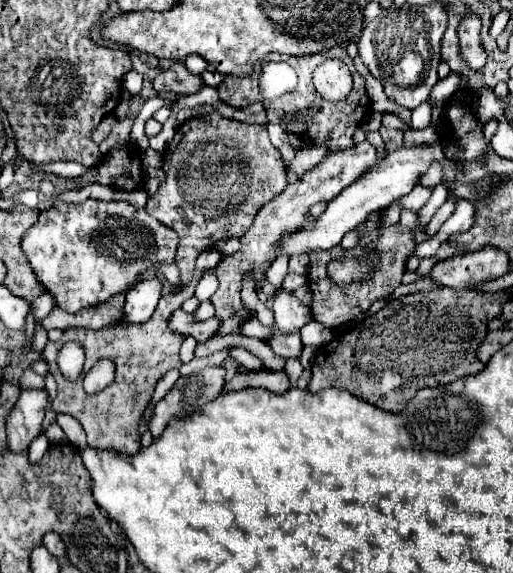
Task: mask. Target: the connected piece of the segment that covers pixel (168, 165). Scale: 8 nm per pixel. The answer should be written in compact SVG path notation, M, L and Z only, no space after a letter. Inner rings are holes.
M216 112L180 124L164 154L162 170L166 172L166 184L148 200L146 212L180 236L180 246L176 250L180 288L192 280L194 262L204 248L216 244L224 236L244 236L252 226L254 214L288 184L284 160L272 146L266 128L228 120ZM178 208L184 208L192 226L184 226Z

